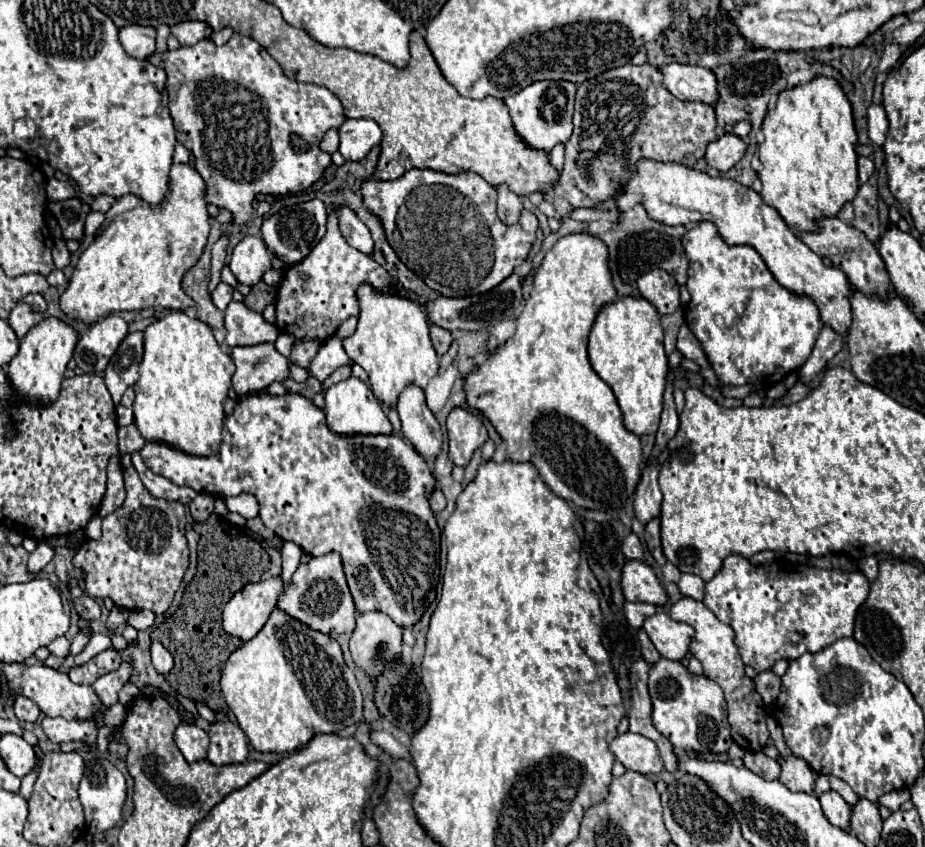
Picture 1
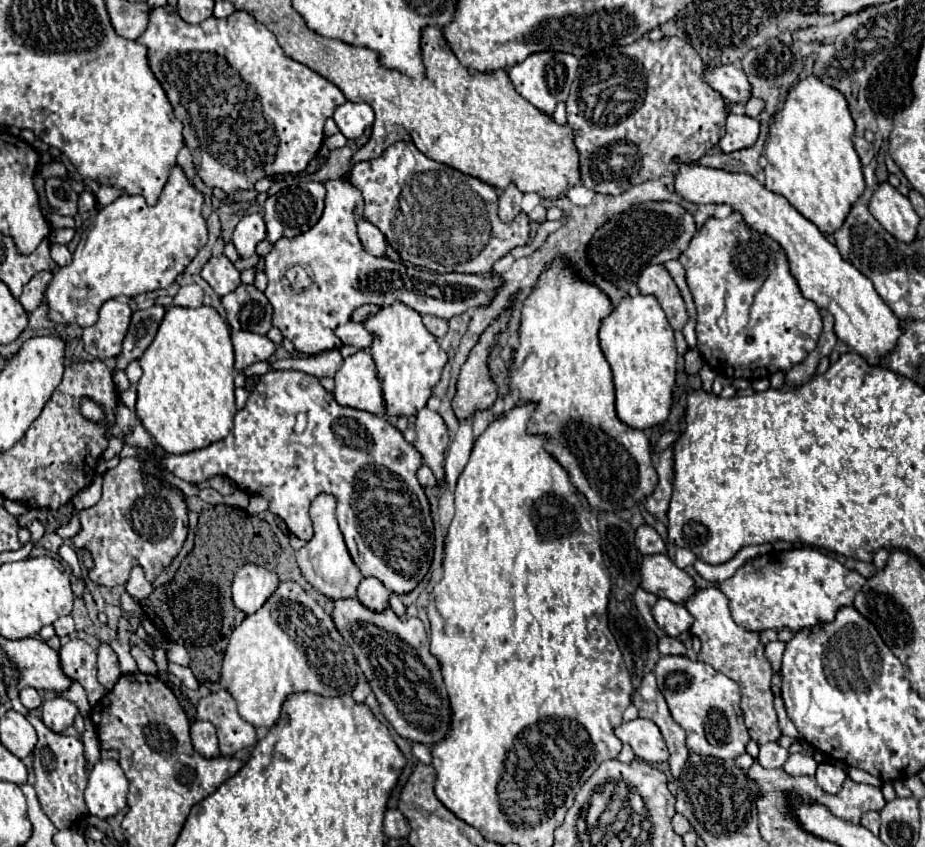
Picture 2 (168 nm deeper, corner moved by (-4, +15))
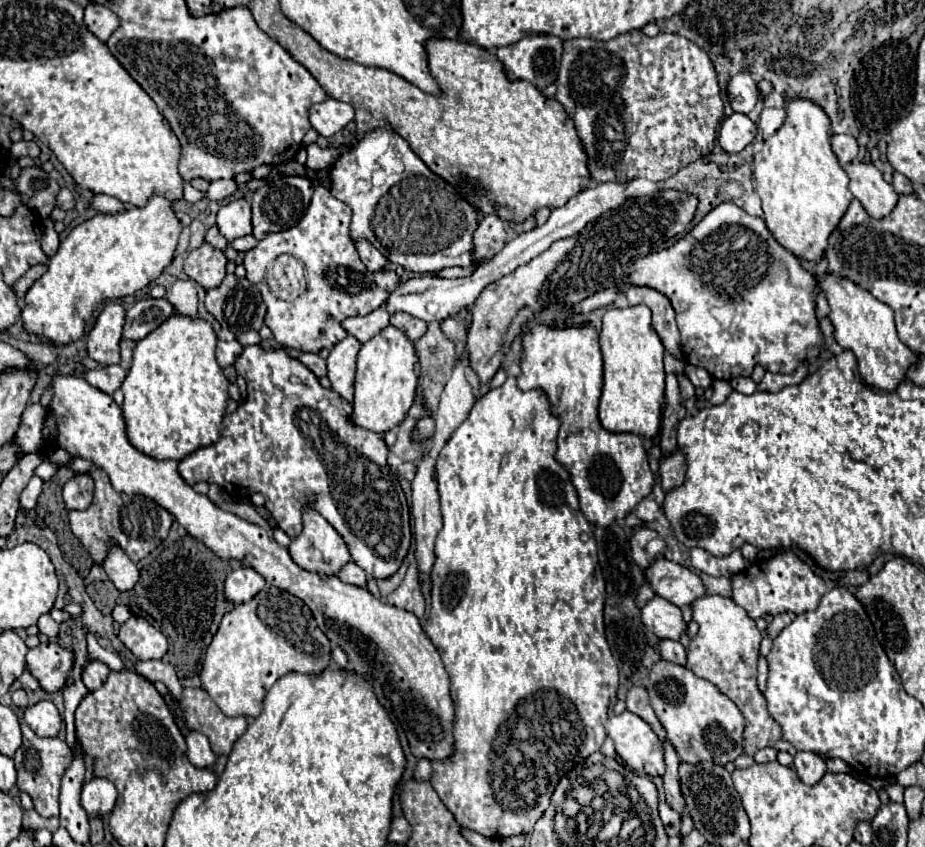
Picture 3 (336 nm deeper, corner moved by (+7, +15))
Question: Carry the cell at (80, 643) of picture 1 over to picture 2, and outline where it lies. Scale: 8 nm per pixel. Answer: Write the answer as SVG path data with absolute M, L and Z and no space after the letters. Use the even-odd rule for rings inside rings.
M103 643L97 651L97 671L97 679L105 689L111 689L111 685L121 677L117 655L108 643Z

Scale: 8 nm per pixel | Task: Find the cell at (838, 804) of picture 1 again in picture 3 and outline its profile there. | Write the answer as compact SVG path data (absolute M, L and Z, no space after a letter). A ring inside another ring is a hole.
M798 751L794 757L794 767L796 773L800 775L800 779L806 785L816 785L824 773L826 773L826 763L820 755L816 753L808 753L808 751Z

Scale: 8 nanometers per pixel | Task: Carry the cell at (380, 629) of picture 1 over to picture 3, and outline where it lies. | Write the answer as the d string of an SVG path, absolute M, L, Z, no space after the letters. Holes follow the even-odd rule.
M352 561L342 567L342 571L338 573L338 577L340 577L340 581L356 585L356 587L366 587L366 581L368 581L364 569L360 569L358 565L354 565Z

